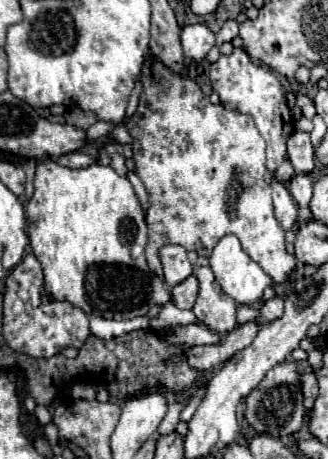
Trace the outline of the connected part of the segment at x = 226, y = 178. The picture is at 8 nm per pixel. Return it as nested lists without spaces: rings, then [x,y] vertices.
[[[150,57],[144,61],[142,65],[142,95],[140,95],[140,103],[138,103],[138,109],[136,113],[126,121],[126,127],[128,127],[128,133],[132,135],[132,151],[134,151],[134,161],[136,161],[136,175],[142,179],[144,187],[146,187],[146,193],[148,193],[148,211],[146,211],[146,223],[148,223],[148,247],[146,247],[146,259],[148,259],[148,265],[150,269],[160,275],[160,263],[158,261],[158,251],[168,245],[168,243],[176,243],[176,245],[182,245],[186,251],[196,251],[198,255],[204,255],[208,257],[214,249],[214,245],[224,237],[224,235],[236,235],[242,243],[242,249],[256,261],[262,265],[262,269],[274,279],[274,283],[284,283],[298,267],[298,261],[294,255],[288,255],[286,251],[286,245],[284,245],[284,239],[286,239],[286,233],[284,229],[278,225],[276,217],[274,217],[274,207],[272,207],[272,197],[270,197],[270,181],[272,181],[272,173],[266,169],[266,143],[262,139],[262,135],[258,133],[256,125],[254,125],[254,119],[250,115],[244,115],[244,113],[238,113],[238,111],[228,111],[224,109],[222,105],[212,105],[208,97],[204,97],[200,85],[190,79],[188,75],[174,75],[166,65],[162,65],[162,61],[158,61],[158,57]]]

